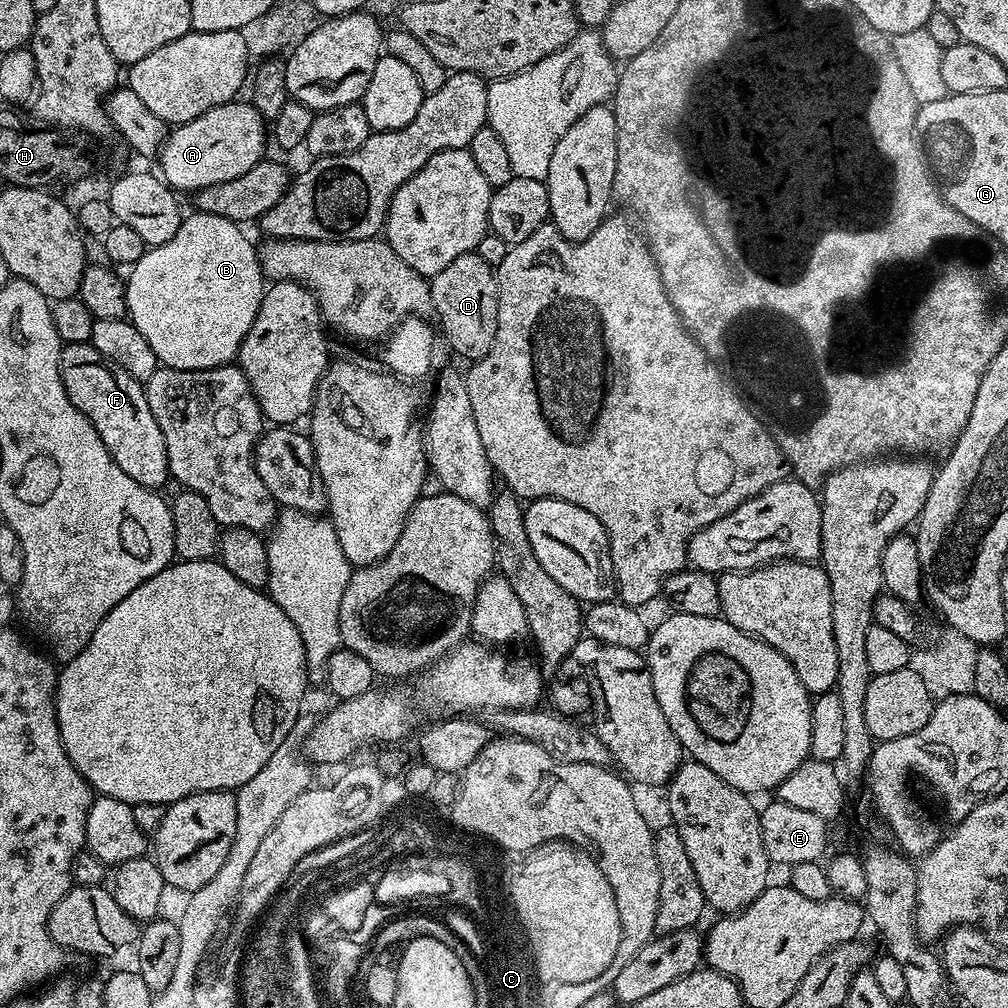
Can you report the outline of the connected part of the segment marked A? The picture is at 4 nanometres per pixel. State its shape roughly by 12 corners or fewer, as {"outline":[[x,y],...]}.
{"outline":[[219,104],[167,133],[159,175],[177,193],[265,159],[266,121]]}

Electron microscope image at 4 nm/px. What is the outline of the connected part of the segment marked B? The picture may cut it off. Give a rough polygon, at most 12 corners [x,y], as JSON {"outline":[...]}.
{"outline":[[185,215],[126,276],[165,368],[221,368],[262,306],[257,245]]}

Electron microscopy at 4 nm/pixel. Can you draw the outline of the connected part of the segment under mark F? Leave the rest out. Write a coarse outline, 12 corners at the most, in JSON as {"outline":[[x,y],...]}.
{"outline":[[91,343],[64,344],[70,402],[110,458],[153,490],[170,480],[144,384]]}

